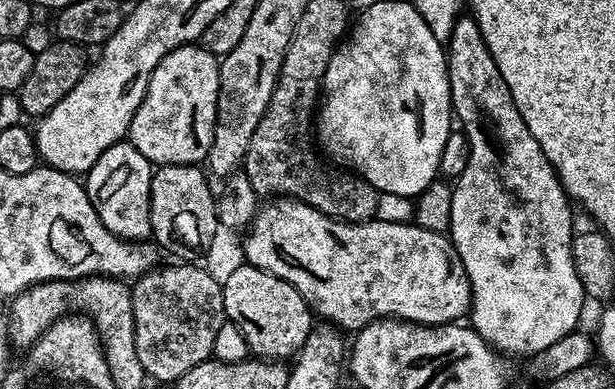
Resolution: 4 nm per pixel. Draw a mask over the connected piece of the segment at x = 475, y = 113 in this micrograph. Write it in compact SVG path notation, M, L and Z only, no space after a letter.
M472 17L458 18L455 29L451 33L447 44L447 66L449 69L449 102L452 114L459 122L460 130L464 131L469 142L469 160L463 169L463 173L455 180L453 196L451 197L451 217L449 218L448 236L453 241L453 247L459 253L463 261L463 269L469 278L473 302L469 305L468 318L471 326L497 351L506 356L528 355L534 357L541 351L547 349L549 345L555 344L565 334L578 330L581 319L581 310L587 304L587 296L583 285L579 281L579 273L575 269L573 260L573 237L575 226L573 227L573 211L571 200L565 193L565 188L557 180L557 174L553 171L553 166L547 161L543 149L539 149L539 141L531 137L531 129L519 117L519 109L515 109L515 101L511 97L511 89L507 89L507 81L503 81L503 73L499 73L499 65L495 65L495 57L487 49L483 41L483 33L479 29L477 20Z

